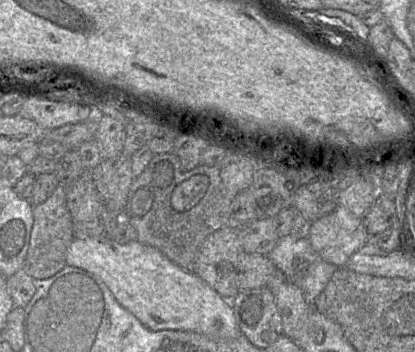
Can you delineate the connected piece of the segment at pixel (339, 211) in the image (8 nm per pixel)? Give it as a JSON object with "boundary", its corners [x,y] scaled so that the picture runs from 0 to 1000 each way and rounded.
{"boundary":[[[814,585],[798,605],[752,631],[742,682],[757,713],[788,747],[829,759],[846,727],[872,705],[892,679],[872,616],[858,616],[829,585]]]}

